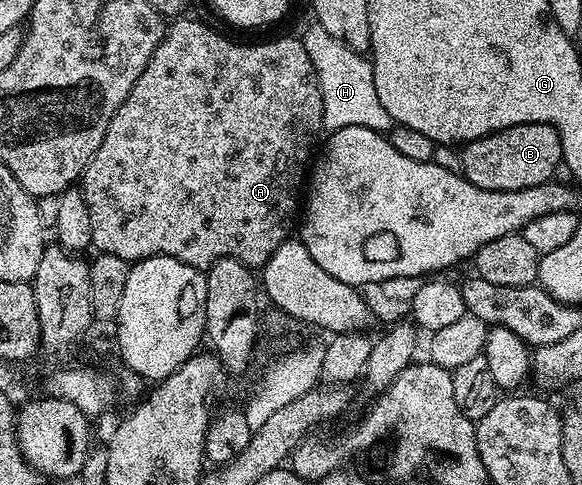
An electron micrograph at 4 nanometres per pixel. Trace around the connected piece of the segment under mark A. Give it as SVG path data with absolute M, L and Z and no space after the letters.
M174 19L166 27L165 38L159 42L155 54L151 54L151 62L147 62L143 74L139 74L139 82L131 86L131 94L127 94L123 106L115 110L115 118L111 118L111 126L107 126L107 134L103 134L99 150L95 150L79 177L79 187L91 218L92 247L97 248L98 253L115 254L130 262L152 256L170 256L202 270L209 269L219 258L230 256L251 269L260 270L271 254L279 250L281 243L290 239L292 232L289 231L292 228L294 231L295 217L310 167L309 155L313 152L317 135L323 132L323 94L319 90L315 66L311 66L311 58L307 58L307 50L300 39L281 36L278 40L265 40L262 44L236 44L223 33L197 20L185 19Z

